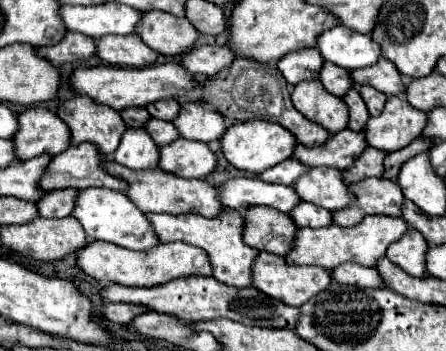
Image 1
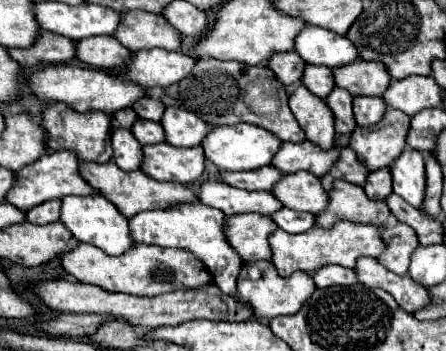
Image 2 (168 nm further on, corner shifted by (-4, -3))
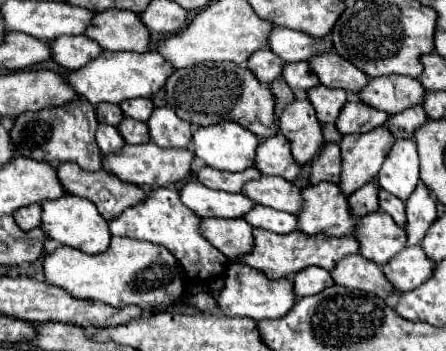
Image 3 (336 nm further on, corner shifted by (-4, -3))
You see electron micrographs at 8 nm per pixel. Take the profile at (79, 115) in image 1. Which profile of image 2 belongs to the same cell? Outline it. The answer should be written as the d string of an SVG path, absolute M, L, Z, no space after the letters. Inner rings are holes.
M51 104L41 118L41 126L47 132L45 146L51 152L57 150L73 150L81 162L109 162L113 150L109 148L109 116L105 112L71 112L67 104Z

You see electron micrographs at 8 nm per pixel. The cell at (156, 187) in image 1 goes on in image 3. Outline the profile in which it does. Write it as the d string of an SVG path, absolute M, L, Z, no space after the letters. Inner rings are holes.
M59 164L57 174L59 174L59 180L61 180L61 184L65 186L65 190L69 194L91 200L97 206L97 210L101 212L101 216L105 216L105 220L115 220L125 208L131 208L133 204L139 204L147 196L145 188L137 188L137 184L123 182L123 180L119 180L117 176L113 176L111 172L107 172L103 168L97 170L97 172L85 172L83 168L77 168L77 164Z

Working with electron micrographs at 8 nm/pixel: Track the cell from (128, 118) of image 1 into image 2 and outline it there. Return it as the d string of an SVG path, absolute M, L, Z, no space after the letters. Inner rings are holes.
M123 108L119 112L113 112L109 118L111 118L113 128L129 128L129 124L133 124L133 120L137 120L137 114L131 108Z

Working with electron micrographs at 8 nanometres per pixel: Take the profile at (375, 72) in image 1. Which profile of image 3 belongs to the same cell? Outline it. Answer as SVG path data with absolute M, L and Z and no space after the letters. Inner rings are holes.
M337 52L313 56L309 64L311 70L319 76L321 84L327 88L345 88L349 94L359 94L361 88L365 88L365 82L369 82L369 76L365 76L365 72L359 72L357 66L337 56Z

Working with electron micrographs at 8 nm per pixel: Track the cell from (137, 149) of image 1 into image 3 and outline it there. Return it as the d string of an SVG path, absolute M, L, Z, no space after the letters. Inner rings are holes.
M99 124L97 132L95 132L95 138L97 138L97 144L99 144L103 154L117 152L117 148L125 146L125 140L121 140L121 134L115 130L115 126Z

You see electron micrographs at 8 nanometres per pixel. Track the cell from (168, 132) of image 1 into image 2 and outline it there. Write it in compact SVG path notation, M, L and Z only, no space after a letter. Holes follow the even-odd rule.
M135 120L135 124L131 126L131 134L137 138L139 144L157 144L163 142L165 132L161 132L161 124L159 122L151 122L151 120Z

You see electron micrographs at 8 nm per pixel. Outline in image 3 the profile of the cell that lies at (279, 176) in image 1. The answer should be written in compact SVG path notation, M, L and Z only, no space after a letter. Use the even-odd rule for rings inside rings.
M203 166L197 172L197 180L201 184L207 184L209 188L215 188L215 190L227 190L227 192L241 192L241 188L255 178L261 178L261 172L257 172L257 168L249 168L233 174L233 172L221 172L221 170Z

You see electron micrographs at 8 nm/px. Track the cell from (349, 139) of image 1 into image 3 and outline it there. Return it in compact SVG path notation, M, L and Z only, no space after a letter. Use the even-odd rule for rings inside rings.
M281 134L267 138L259 144L255 166L263 174L283 176L287 180L295 180L303 170L303 164L297 164L297 160L293 160L291 150L289 150L289 142Z

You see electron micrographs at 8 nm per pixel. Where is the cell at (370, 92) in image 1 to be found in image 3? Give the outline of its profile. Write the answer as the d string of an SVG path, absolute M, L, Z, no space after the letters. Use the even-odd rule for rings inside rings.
M361 100L347 102L341 110L341 116L337 120L337 130L341 134L353 134L353 132L369 132L381 124L387 122L387 114L381 110L373 110L369 104L363 104Z

